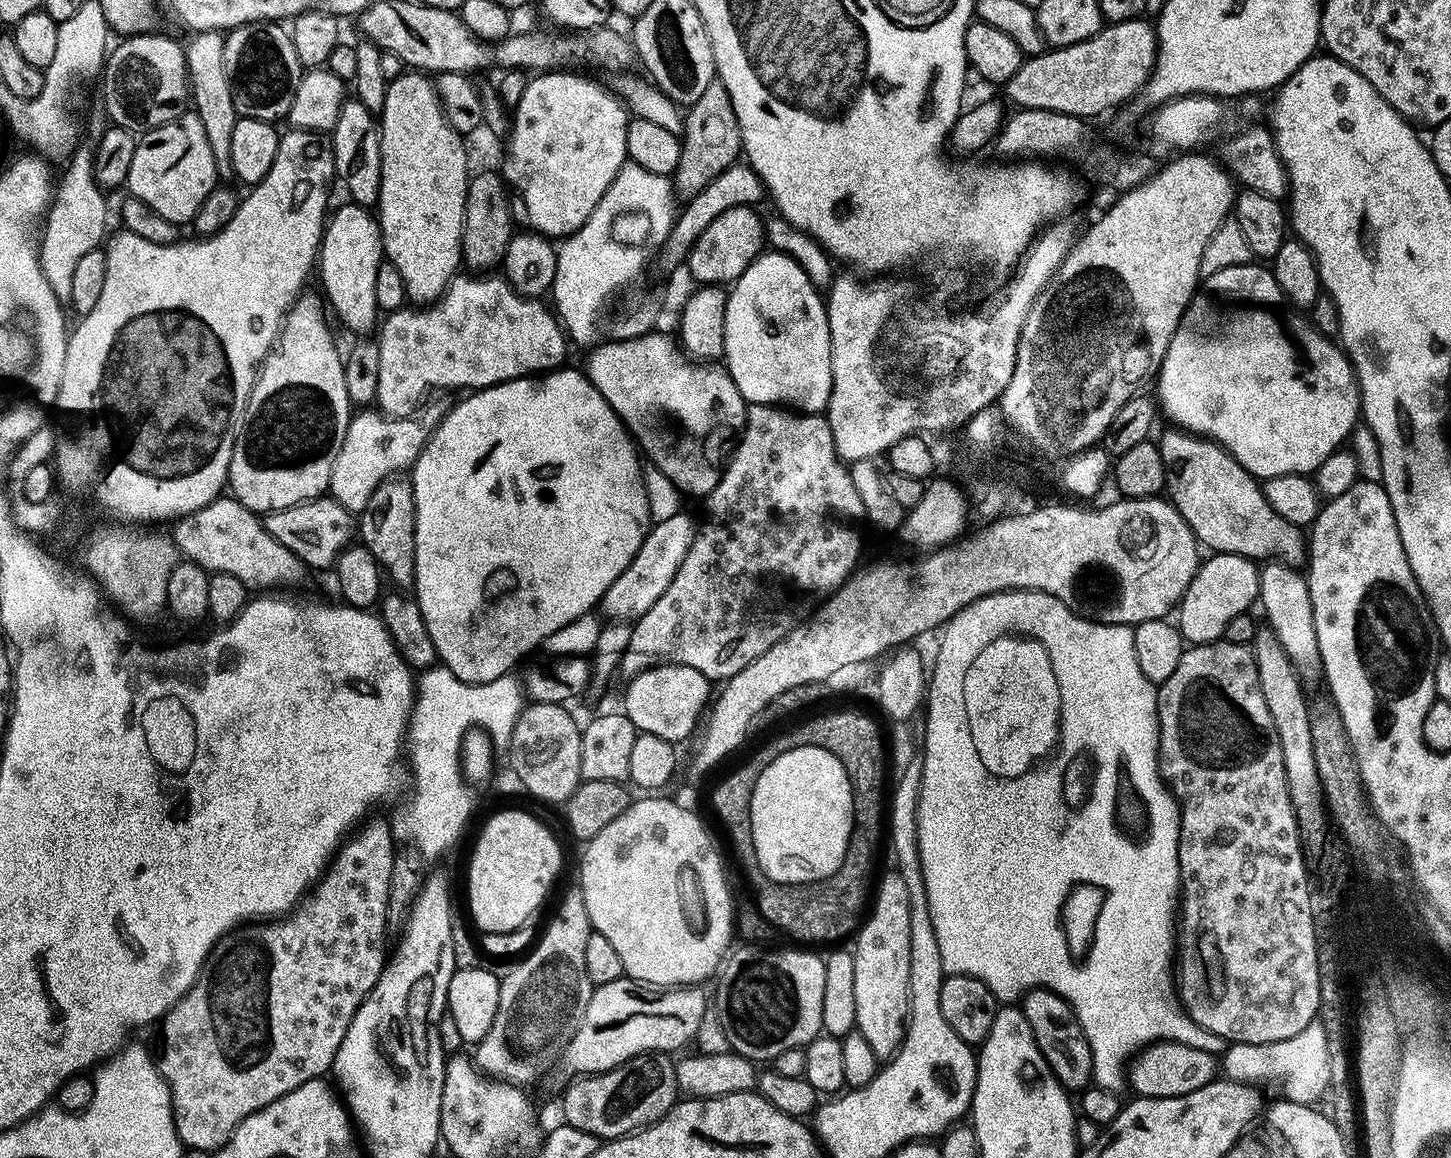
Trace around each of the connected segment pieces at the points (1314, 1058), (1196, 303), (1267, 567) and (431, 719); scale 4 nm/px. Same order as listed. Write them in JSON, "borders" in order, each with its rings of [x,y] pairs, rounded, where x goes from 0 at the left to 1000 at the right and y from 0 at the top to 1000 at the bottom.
{"borders":[[[[906,883],[897,892],[878,901],[855,901],[847,902],[841,921],[846,932],[853,929],[853,934],[857,931],[866,931],[867,934],[871,931],[869,939],[877,938],[892,939],[896,941],[901,937],[903,933],[908,928],[912,930],[916,921],[916,910],[914,898],[914,891],[911,883]]],[[[868,226],[845,230],[845,233],[832,239],[822,256],[815,279],[808,286],[811,287],[802,304],[795,339],[802,362],[803,359],[808,363],[805,364],[822,377],[837,381],[869,415],[877,411],[906,408],[913,396],[926,384],[924,383],[926,373],[930,372],[935,363],[936,366],[937,356],[935,323],[928,316],[927,305],[921,298],[921,301],[912,286],[907,285],[904,291],[899,287],[892,290],[878,270],[871,267],[882,255],[879,241]]],[[[874,485],[868,491],[868,513],[868,521],[871,521],[871,528],[874,531],[873,538],[875,540],[880,551],[882,552],[882,558],[888,564],[888,567],[892,568],[894,571],[901,570],[908,566],[907,559],[908,558],[908,551],[906,544],[906,530],[903,523],[903,513],[901,512],[901,503],[898,497],[896,497],[890,491],[887,491],[885,485]]],[[[300,576],[288,584],[288,597],[280,633],[283,670],[284,674],[289,670],[289,674],[320,674],[317,662],[317,642],[320,636],[327,627],[338,637],[343,647],[349,647],[358,615],[363,609],[362,595],[353,582],[344,584],[340,589],[334,591],[320,591],[309,577]]]]}

